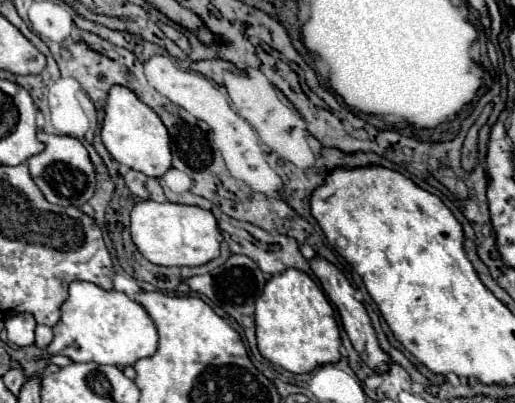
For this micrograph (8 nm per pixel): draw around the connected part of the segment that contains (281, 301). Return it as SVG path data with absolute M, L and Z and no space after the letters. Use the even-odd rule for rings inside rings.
M286 269L272 277L256 299L256 339L268 361L292 373L310 373L320 365L334 365L342 357L334 307L312 277L298 269Z

